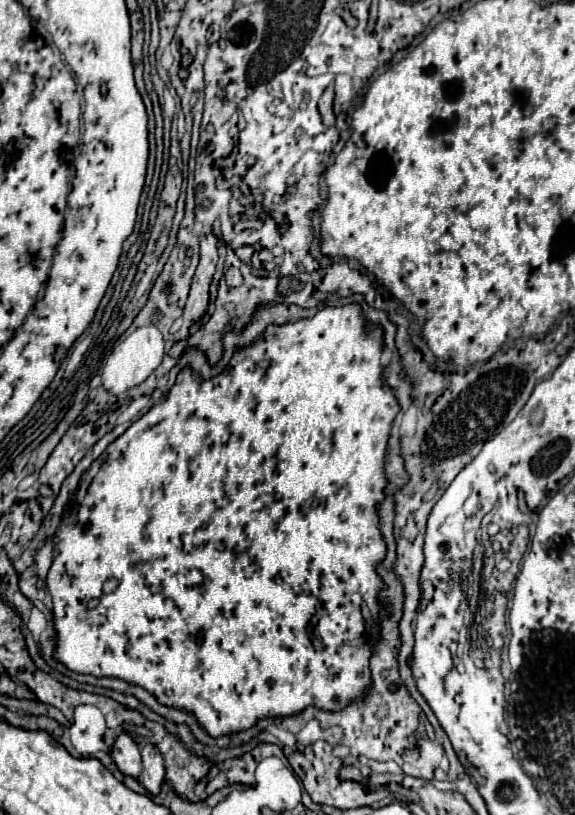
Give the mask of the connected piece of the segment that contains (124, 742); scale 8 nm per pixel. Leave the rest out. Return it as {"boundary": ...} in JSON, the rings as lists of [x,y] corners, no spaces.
{"boundary":[[[120,734],[118,740],[114,742],[112,748],[112,758],[118,766],[118,770],[126,776],[138,778],[142,772],[142,760],[140,760],[140,748],[138,744],[128,736],[128,734]]]}

